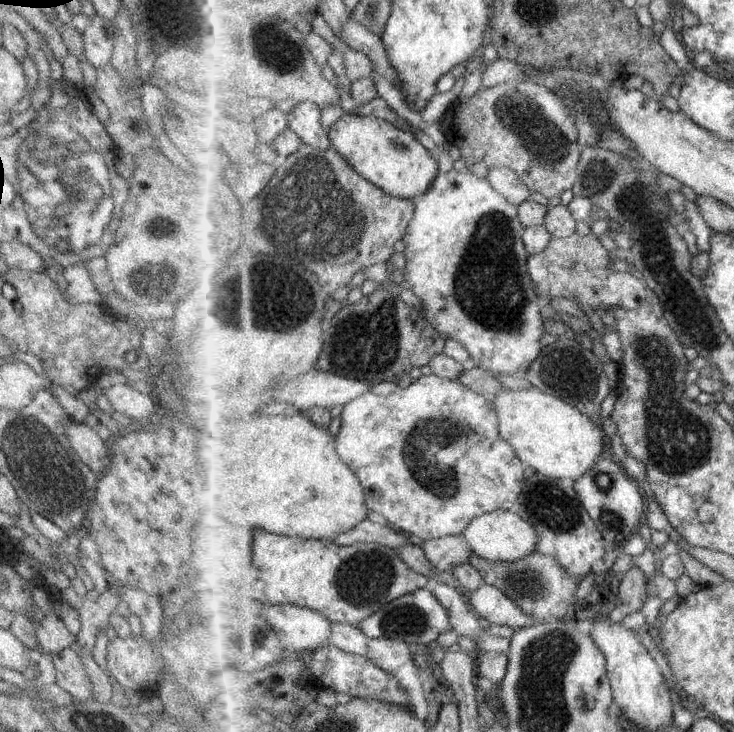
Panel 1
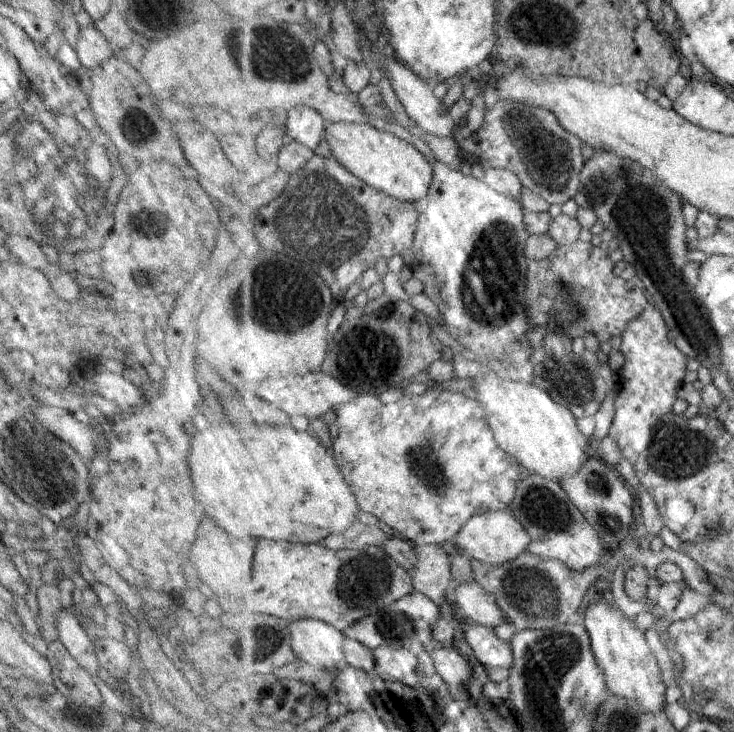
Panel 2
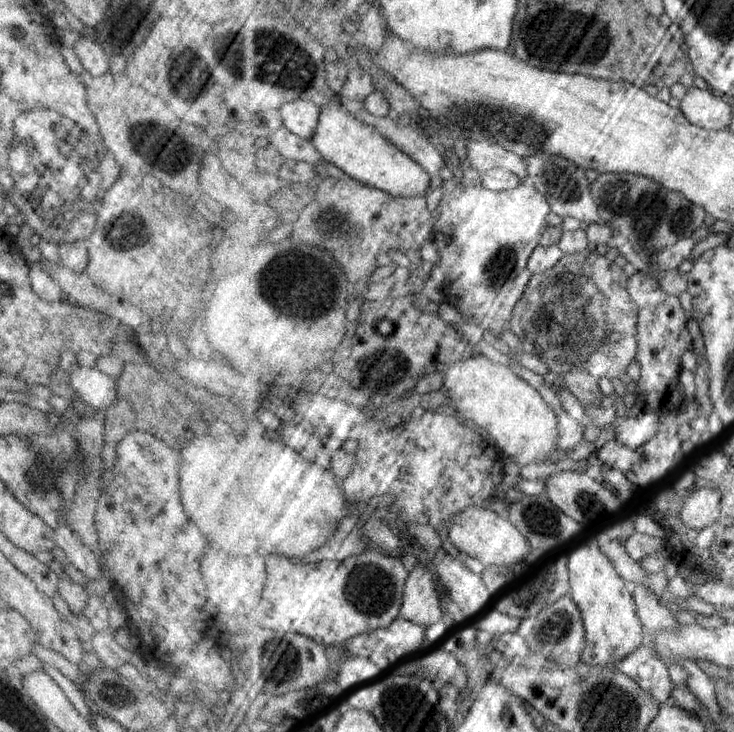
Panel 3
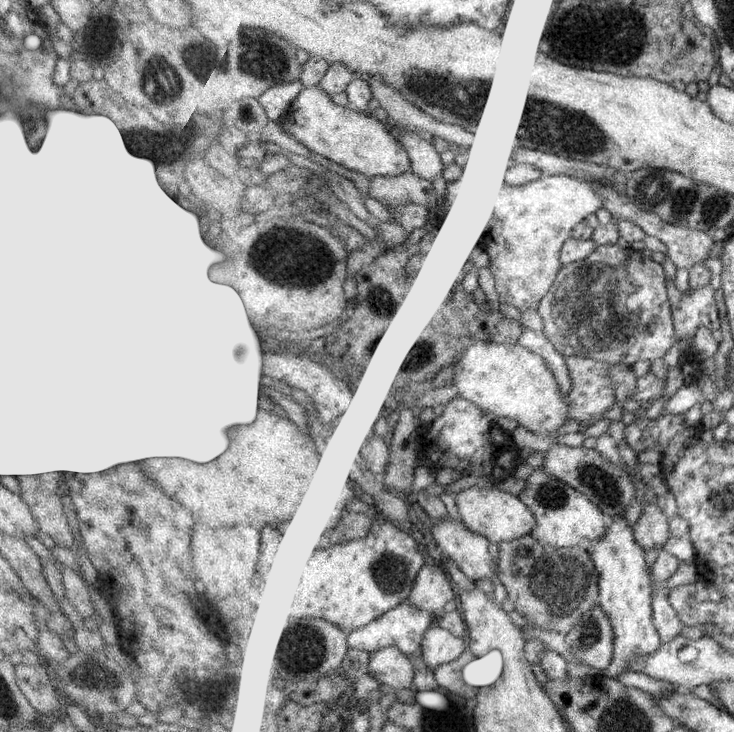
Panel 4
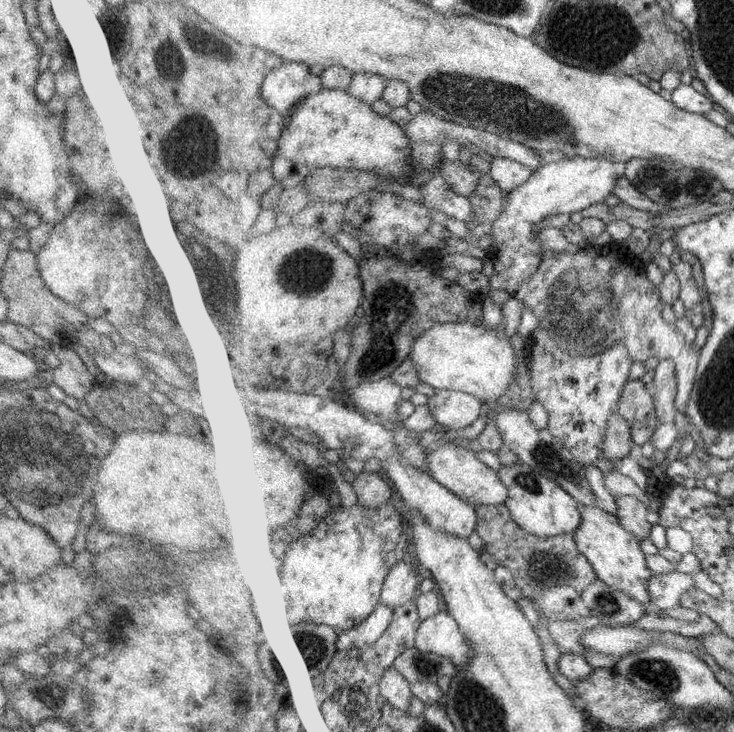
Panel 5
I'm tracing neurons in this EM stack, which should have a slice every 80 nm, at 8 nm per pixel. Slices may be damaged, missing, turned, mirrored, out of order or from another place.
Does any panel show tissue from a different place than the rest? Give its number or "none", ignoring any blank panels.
none

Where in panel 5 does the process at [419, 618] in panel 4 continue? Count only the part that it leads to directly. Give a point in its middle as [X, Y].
[372, 630]

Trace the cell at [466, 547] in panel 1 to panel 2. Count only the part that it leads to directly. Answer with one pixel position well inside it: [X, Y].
[432, 575]

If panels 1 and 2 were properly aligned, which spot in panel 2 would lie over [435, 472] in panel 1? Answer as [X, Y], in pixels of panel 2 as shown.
[435, 478]

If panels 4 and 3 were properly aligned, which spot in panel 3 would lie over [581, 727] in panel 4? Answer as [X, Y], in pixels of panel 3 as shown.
[558, 715]

